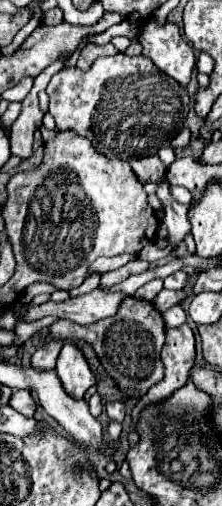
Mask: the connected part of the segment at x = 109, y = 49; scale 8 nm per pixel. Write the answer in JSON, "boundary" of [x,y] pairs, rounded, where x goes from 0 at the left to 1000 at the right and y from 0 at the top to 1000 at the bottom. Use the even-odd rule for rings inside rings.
{"boundary":[[[392,87],[383,95],[365,95],[365,111],[347,119],[347,134],[356,138],[401,138],[419,119],[446,111],[509,111],[536,99],[509,87],[473,87],[473,91],[437,91],[437,87]]]}

